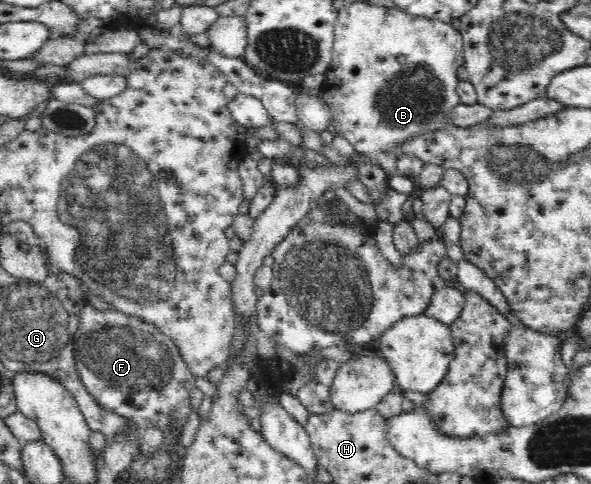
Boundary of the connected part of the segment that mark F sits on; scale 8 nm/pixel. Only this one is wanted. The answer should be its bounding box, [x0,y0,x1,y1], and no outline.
[72,303,196,446]

